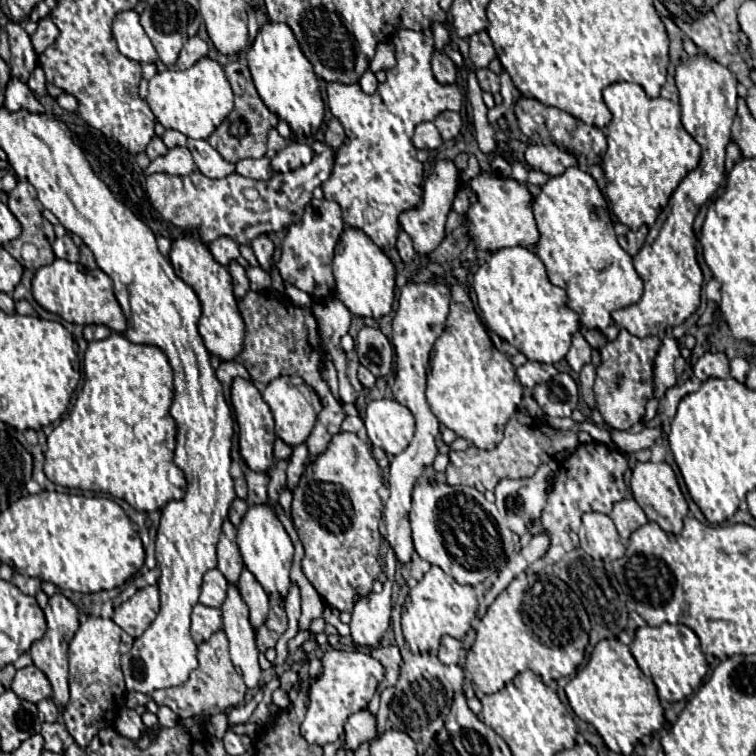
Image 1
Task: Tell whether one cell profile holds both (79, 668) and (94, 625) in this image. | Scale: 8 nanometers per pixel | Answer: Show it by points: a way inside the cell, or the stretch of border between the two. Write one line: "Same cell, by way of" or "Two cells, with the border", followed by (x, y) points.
Same cell, by way of (85, 651)

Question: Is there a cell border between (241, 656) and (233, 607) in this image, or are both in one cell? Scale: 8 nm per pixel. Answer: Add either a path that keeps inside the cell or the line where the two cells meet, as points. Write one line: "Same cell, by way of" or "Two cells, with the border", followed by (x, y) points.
Same cell, by way of (244, 651), (238, 638)

